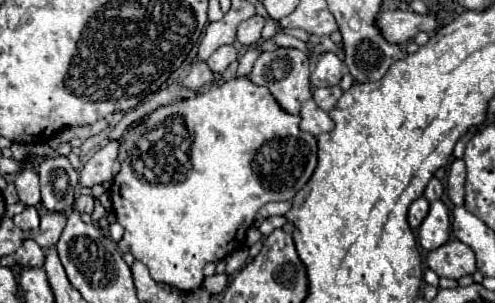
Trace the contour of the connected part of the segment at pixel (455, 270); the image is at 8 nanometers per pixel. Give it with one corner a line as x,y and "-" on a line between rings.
453,239
453,241
441,245
439,249
429,251
427,265
439,277
459,279
463,275
475,273
475,253
469,245

